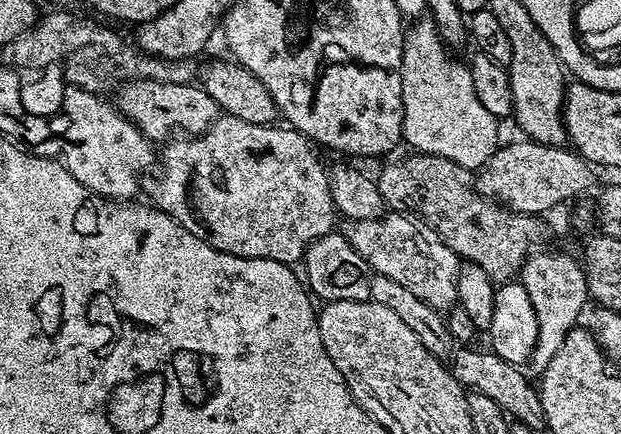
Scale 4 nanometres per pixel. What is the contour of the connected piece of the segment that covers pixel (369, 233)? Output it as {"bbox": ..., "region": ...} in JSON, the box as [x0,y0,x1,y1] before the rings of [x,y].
{"bbox":[343,210,459,310],"region":[[[389,210],[372,222],[347,224],[343,228],[345,239],[355,246],[376,275],[391,278],[391,282],[399,282],[399,286],[407,286],[415,298],[423,298],[423,302],[435,309],[446,310],[457,304],[459,257],[446,244],[438,242],[432,231],[422,227],[412,215],[401,210]]]}

